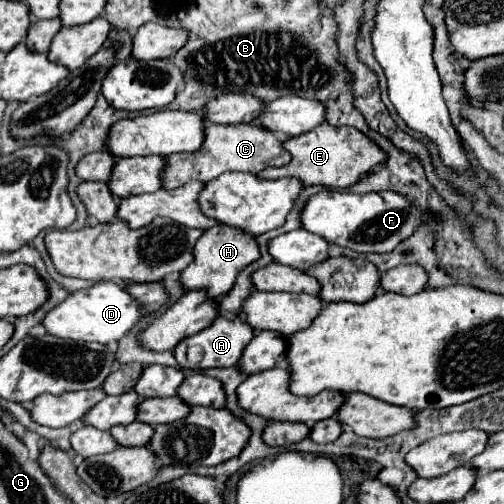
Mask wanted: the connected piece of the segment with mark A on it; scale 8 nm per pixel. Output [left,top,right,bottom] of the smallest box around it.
[174,317,254,369]

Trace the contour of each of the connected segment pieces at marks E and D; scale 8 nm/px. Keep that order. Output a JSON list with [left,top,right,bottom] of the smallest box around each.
[[258,123,388,189],[42,281,140,345]]

